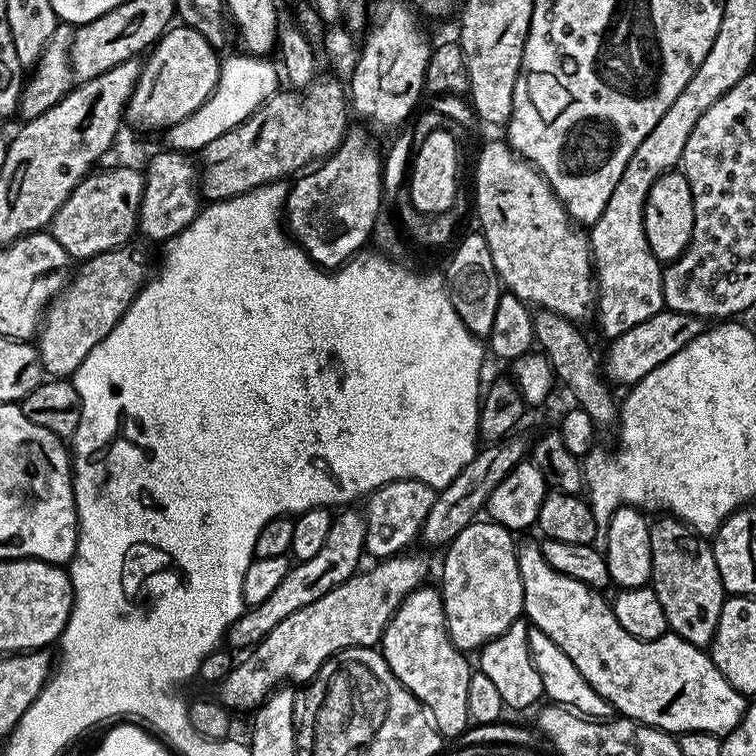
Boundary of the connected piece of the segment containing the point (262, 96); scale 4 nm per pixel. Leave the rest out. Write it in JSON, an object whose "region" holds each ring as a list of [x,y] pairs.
{"region":[[[251,54],[239,55],[223,57],[220,77],[210,98],[206,98],[206,102],[202,102],[202,106],[198,106],[194,114],[167,129],[169,149],[179,150],[185,154],[195,153],[203,148],[206,142],[214,142],[214,138],[226,134],[231,128],[236,128],[243,120],[254,115],[271,96],[276,95],[282,84],[282,76],[277,65],[273,61],[272,65],[268,58]]]}

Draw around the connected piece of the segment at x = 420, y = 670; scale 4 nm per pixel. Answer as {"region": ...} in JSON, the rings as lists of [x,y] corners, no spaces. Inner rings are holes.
{"region":[[[428,587],[415,588],[398,606],[398,610],[390,618],[384,631],[382,655],[392,673],[398,678],[398,682],[402,682],[402,686],[406,686],[410,690],[410,694],[414,694],[428,709],[432,723],[439,730],[441,737],[460,736],[467,728],[470,728],[466,710],[466,693],[474,668],[473,665],[468,665],[469,657],[450,642],[444,617],[444,599],[441,598],[435,587]]]}

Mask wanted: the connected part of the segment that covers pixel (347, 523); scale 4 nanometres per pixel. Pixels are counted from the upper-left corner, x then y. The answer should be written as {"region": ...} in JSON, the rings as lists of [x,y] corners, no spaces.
{"region":[[[340,510],[333,515],[330,535],[327,536],[319,554],[314,554],[314,558],[309,560],[293,563],[289,567],[286,578],[282,578],[278,590],[274,590],[274,594],[270,594],[270,598],[266,598],[266,602],[241,612],[240,617],[228,627],[226,640],[227,643],[233,644],[233,646],[231,645],[233,649],[251,649],[259,644],[265,636],[268,636],[270,630],[274,630],[274,626],[278,626],[278,622],[282,622],[282,618],[290,618],[290,614],[294,614],[294,610],[302,610],[302,606],[310,606],[310,602],[318,602],[318,598],[322,598],[322,594],[334,590],[339,584],[356,575],[361,567],[360,556],[365,555],[366,526],[364,517],[359,511],[348,511],[352,510]]]}

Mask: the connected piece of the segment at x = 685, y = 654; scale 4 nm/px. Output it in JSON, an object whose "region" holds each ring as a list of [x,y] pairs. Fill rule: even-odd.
{"region":[[[539,543],[519,545],[516,557],[518,570],[524,587],[523,615],[530,621],[531,627],[542,630],[554,646],[559,646],[562,654],[578,666],[582,678],[594,686],[602,698],[612,703],[613,709],[621,717],[636,720],[639,724],[649,724],[661,732],[679,734],[681,732],[714,732],[727,734],[735,730],[744,717],[746,697],[743,692],[734,690],[730,682],[714,666],[711,655],[705,649],[696,648],[680,636],[665,634],[657,640],[634,638],[618,622],[612,613],[611,603],[603,600],[595,588],[588,588],[582,582],[554,570],[544,560]]]}

